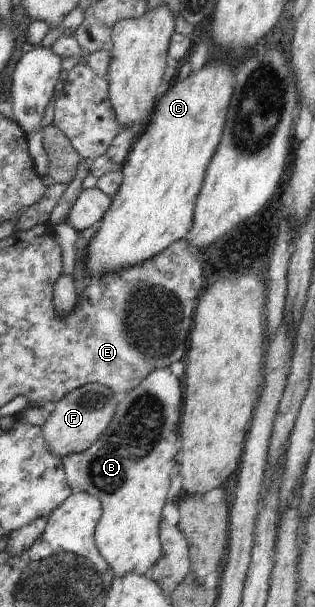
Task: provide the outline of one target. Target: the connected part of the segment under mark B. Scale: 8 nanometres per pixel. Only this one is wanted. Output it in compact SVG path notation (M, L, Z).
M168 367L155 369L119 401L107 430L92 447L79 454L65 455L61 460L68 485L76 492L86 492L98 498L103 509L96 524L95 544L115 576L134 572L144 576L162 555L159 529L161 511L169 494L170 469L176 465L178 421L182 407L180 380Z

